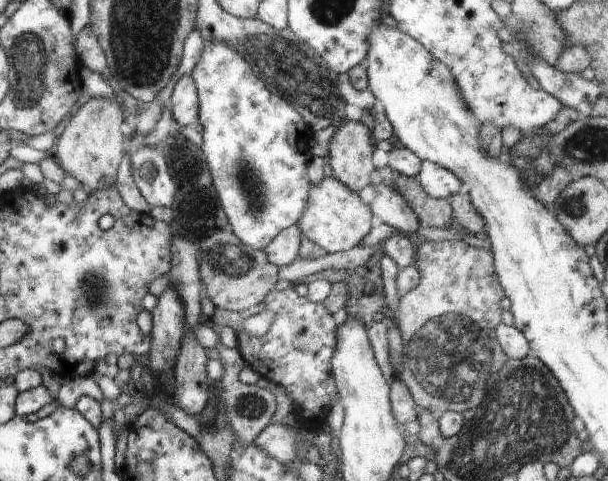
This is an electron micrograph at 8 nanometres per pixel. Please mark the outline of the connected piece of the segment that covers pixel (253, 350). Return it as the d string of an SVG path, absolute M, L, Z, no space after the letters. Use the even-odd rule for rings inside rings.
M293 287L287 288L284 291L277 291L275 288L263 299L262 303L255 305L244 311L228 311L220 308L215 308L215 314L211 317L217 327L231 327L237 334L237 348L241 351L241 355L246 360L246 363L259 373L261 378L276 383L281 387L285 387L289 393L289 399L295 403L293 413L297 416L297 421L305 427L307 431L319 434L325 426L329 409L331 405L338 402L337 389L333 376L330 375L329 361L335 353L337 347L337 323L333 314L329 313L321 303L313 303L308 297L299 297ZM261 309L271 309L275 313L275 321L271 325L271 329L263 336L251 336L245 331L244 322L253 316L253 313L261 313Z

